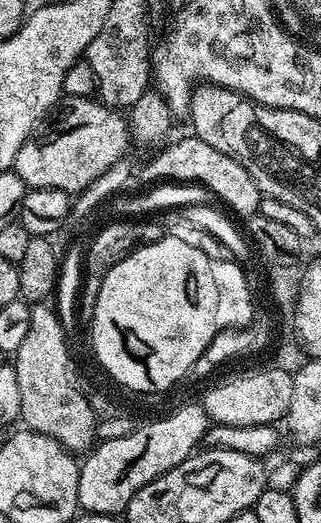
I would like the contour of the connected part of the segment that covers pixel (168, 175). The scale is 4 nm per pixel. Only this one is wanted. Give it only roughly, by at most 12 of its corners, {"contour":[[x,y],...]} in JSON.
{"contour":[[195,137],[161,146],[152,181],[203,184],[234,214],[261,192],[238,165]]}

